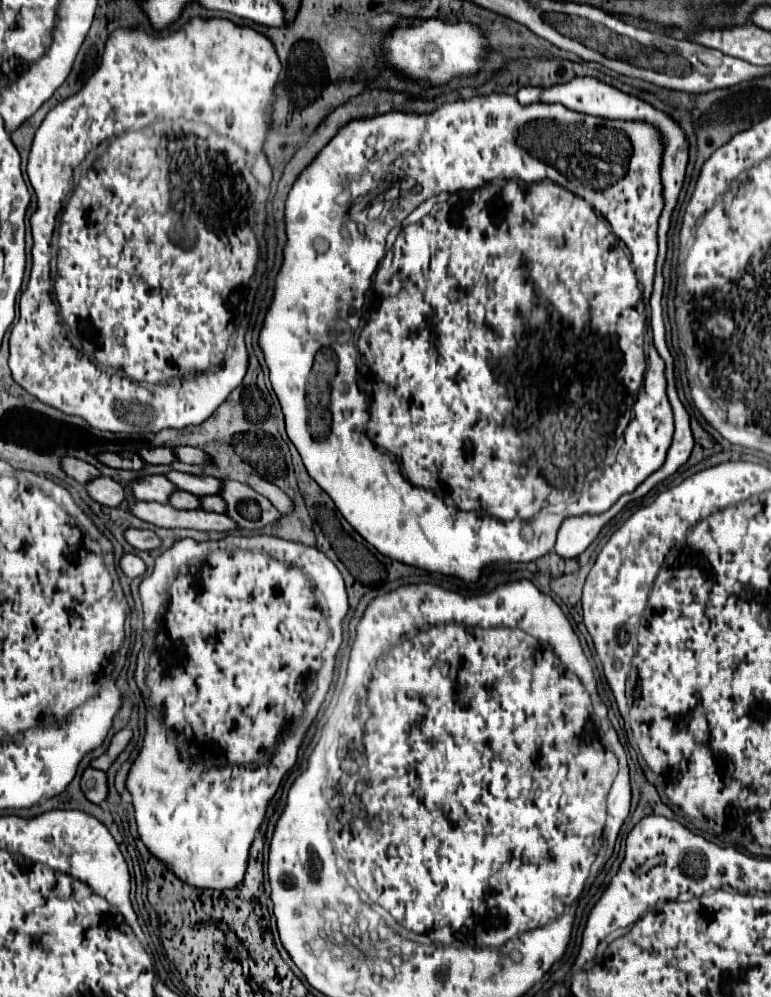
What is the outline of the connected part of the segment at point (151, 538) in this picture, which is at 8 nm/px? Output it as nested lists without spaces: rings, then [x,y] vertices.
[[[126,529],[124,539],[134,547],[134,549],[154,549],[160,545],[160,539],[152,531],[140,531],[140,529]]]

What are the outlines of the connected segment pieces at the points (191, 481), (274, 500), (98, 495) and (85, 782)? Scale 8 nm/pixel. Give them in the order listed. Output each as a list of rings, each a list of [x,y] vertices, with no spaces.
[[[168,471],[166,479],[172,481],[178,489],[194,493],[194,495],[216,495],[220,491],[220,481],[214,477],[198,477],[198,475],[186,475],[180,471]]]
[[[254,473],[248,475],[246,485],[250,485],[252,489],[256,489],[258,493],[262,493],[280,513],[288,513],[288,511],[292,509],[292,501],[288,499],[288,495],[286,495],[284,491],[280,491],[276,485],[272,485],[272,483],[260,479],[258,475],[254,475]]]
[[[94,477],[84,487],[90,499],[104,507],[118,507],[124,501],[124,487],[108,477]]]
[[[86,767],[80,779],[80,787],[84,791],[84,795],[88,797],[88,801],[100,805],[106,799],[108,787],[106,787],[106,773],[94,767]]]

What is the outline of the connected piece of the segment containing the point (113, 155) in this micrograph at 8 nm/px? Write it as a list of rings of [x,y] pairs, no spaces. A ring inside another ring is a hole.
[[[192,19],[186,27],[180,27],[176,33],[170,33],[170,35],[152,35],[142,29],[136,29],[136,31],[118,29],[108,39],[104,61],[100,63],[100,69],[86,81],[84,89],[80,89],[80,93],[76,93],[76,97],[64,99],[60,105],[56,105],[46,115],[40,129],[36,131],[34,145],[32,145],[30,159],[28,159],[28,169],[26,169],[28,179],[38,197],[38,207],[36,207],[34,215],[30,217],[32,237],[34,237],[34,247],[32,247],[34,263],[32,263],[28,289],[22,293],[20,303],[18,303],[20,319],[12,327],[12,333],[10,333],[12,377],[30,395],[34,395],[36,399],[40,399],[46,405],[60,409],[62,413],[78,415],[78,417],[86,419],[92,427],[102,429],[102,431],[158,433],[160,429],[166,429],[166,427],[182,429],[188,425],[200,425],[216,411],[216,407],[230,395],[230,391],[240,385],[242,377],[246,375],[246,363],[248,363],[245,344],[248,321],[243,320],[240,329],[239,325],[236,326],[234,335],[230,339],[230,335],[232,335],[232,327],[228,325],[228,321],[232,321],[230,297],[236,291],[244,291],[244,279],[248,279],[248,277],[252,279],[256,263],[258,263],[258,241],[256,241],[256,233],[254,233],[254,213],[264,209],[272,181],[272,170],[263,152],[263,144],[268,125],[270,125],[270,103],[274,97],[272,91],[274,91],[276,77],[278,77],[280,69],[282,69],[282,65],[278,61],[278,55],[276,55],[272,43],[264,35],[256,33],[250,27],[238,27],[226,19],[210,19],[210,21]],[[99,146],[103,146],[102,153],[94,159],[92,167],[80,177],[78,185],[74,187],[74,169],[83,166],[86,155]],[[52,233],[54,233],[54,247],[58,245],[58,251],[56,251],[58,277],[54,279],[54,288],[50,283],[50,263],[54,257],[52,247],[50,247]],[[60,315],[70,329],[72,343],[68,341],[68,337],[62,329]]]

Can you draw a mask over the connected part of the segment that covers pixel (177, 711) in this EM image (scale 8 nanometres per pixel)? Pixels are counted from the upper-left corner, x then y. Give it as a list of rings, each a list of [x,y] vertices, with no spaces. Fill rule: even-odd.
[[[230,535],[221,540],[202,541],[202,543],[196,543],[190,538],[176,541],[170,549],[166,549],[160,557],[156,557],[154,571],[150,577],[142,579],[139,594],[144,605],[142,641],[144,641],[144,651],[148,655],[148,663],[143,660],[144,658],[140,658],[141,663],[146,663],[146,672],[141,664],[141,682],[137,679],[137,685],[143,697],[150,695],[148,705],[152,708],[146,714],[146,733],[142,749],[126,775],[126,789],[132,795],[138,835],[146,845],[146,849],[150,851],[150,855],[156,857],[168,871],[172,871],[186,885],[196,889],[214,889],[214,891],[236,889],[246,877],[250,847],[264,823],[266,809],[272,797],[276,795],[284,775],[296,765],[298,749],[334,683],[336,655],[342,645],[342,621],[349,610],[346,585],[336,565],[320,549],[312,545],[268,535],[242,538]],[[170,571],[176,573],[174,579],[168,577]]]

